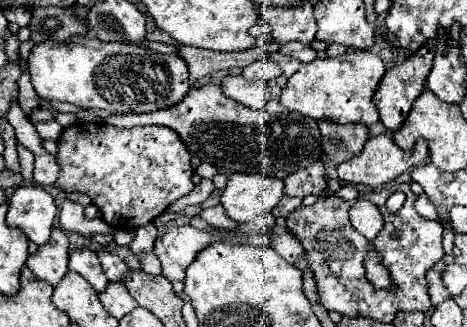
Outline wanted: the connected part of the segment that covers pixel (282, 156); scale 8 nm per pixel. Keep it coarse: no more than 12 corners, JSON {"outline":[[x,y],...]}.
{"outline":[[191,88],[173,108],[103,116],[167,126],[223,172],[285,178],[321,156],[317,122]]}

